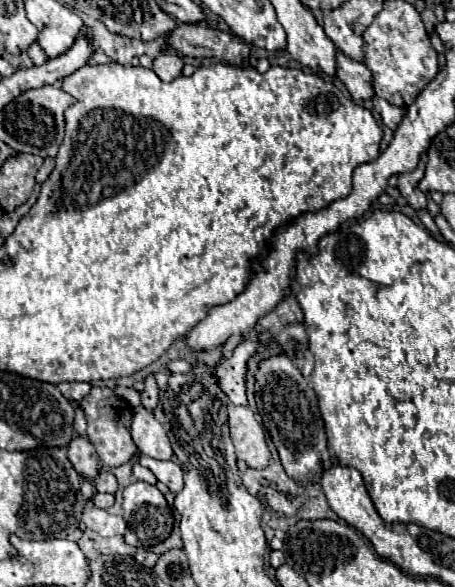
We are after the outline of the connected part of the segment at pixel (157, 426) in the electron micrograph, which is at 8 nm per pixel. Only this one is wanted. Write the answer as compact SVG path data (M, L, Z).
M137 407L133 413L131 437L139 451L147 457L167 461L173 457L173 449L163 425L153 417L153 411L145 407Z

